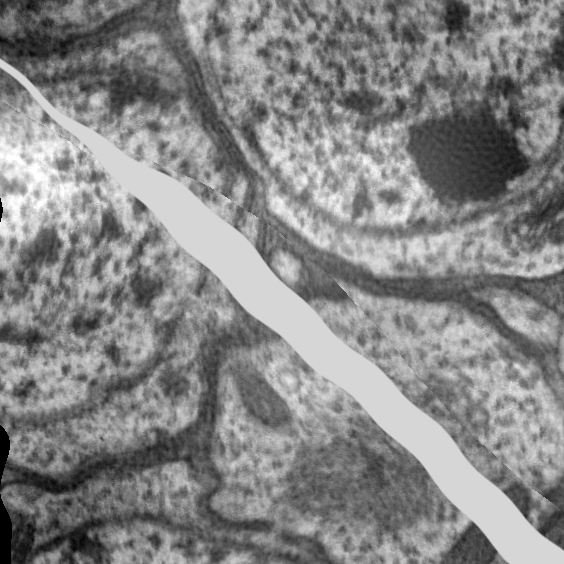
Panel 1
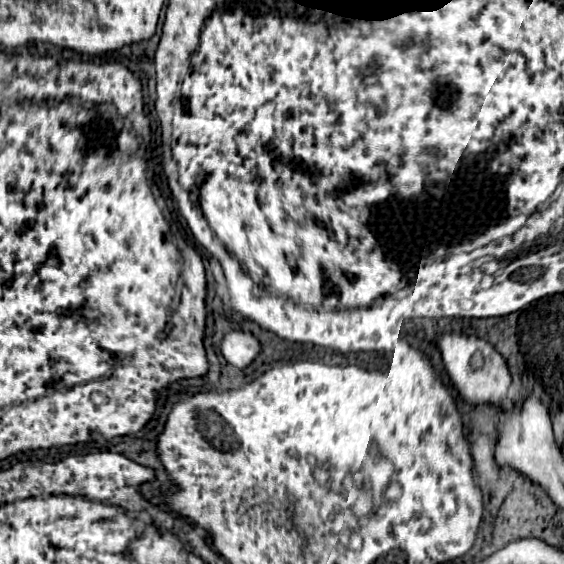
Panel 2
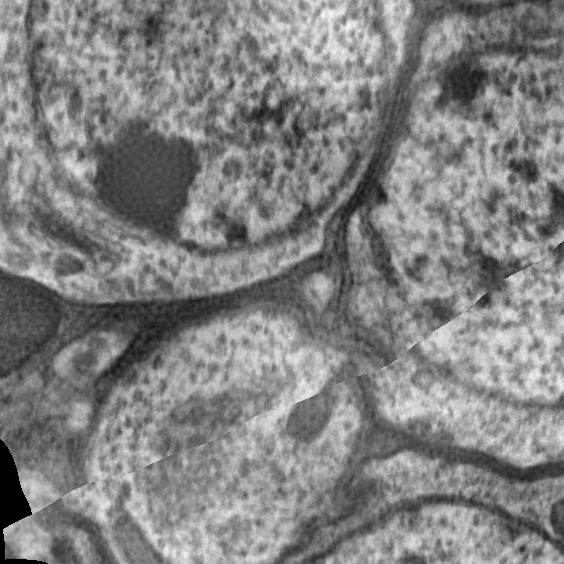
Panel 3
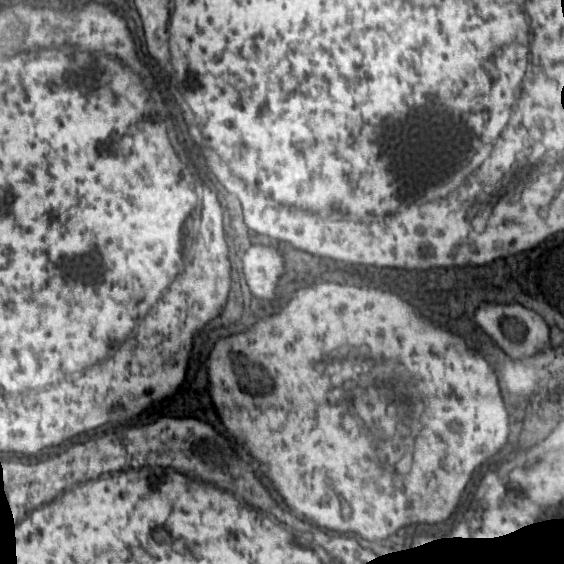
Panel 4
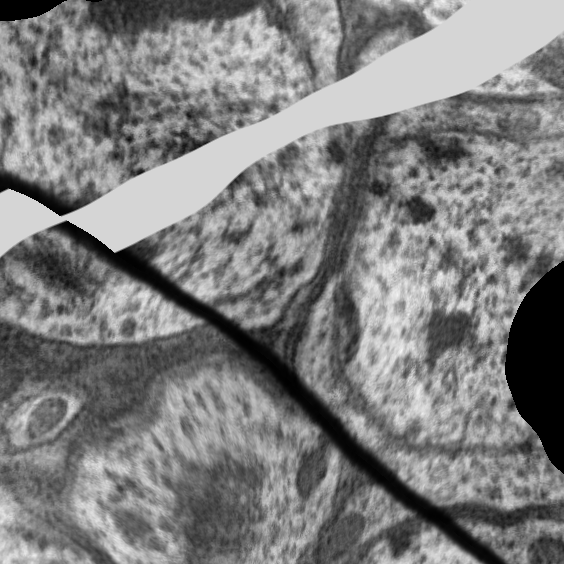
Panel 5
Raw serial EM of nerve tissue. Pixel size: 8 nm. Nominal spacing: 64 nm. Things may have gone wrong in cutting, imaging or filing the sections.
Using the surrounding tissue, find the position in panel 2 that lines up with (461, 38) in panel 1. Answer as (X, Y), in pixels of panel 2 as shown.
(447, 115)

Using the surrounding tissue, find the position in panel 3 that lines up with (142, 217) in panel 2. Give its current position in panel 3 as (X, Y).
(404, 174)

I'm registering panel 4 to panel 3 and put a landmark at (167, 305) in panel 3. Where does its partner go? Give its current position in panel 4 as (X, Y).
(423, 270)

